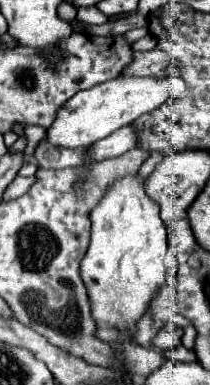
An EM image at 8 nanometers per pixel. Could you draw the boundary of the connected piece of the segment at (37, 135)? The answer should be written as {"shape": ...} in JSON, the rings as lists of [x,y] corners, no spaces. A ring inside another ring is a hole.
{"shape":[[[27,125],[24,128],[24,134],[28,139],[26,148],[24,149],[25,163],[33,163],[33,151],[37,144],[45,136],[46,130],[37,125]]]}

